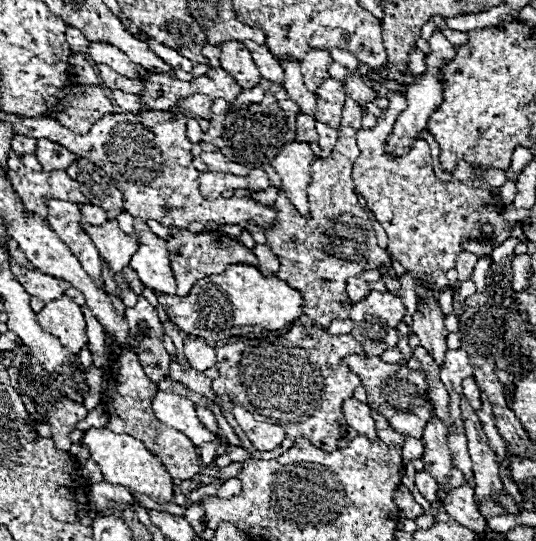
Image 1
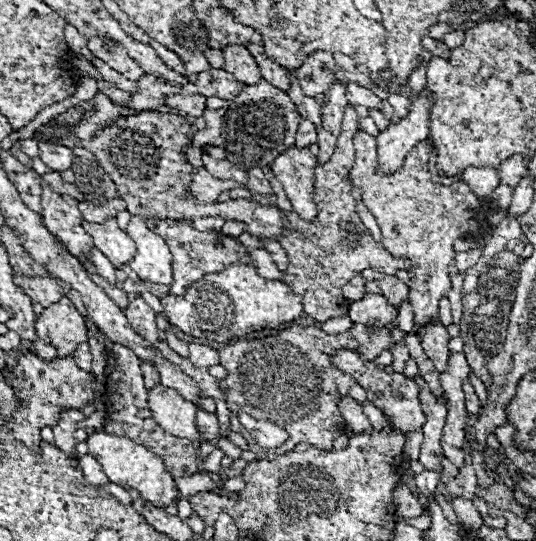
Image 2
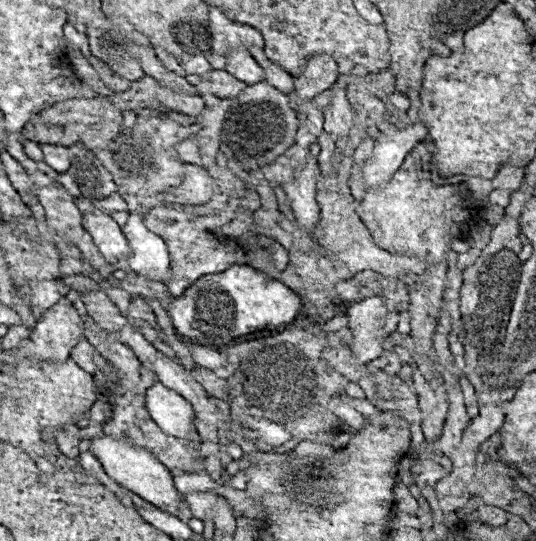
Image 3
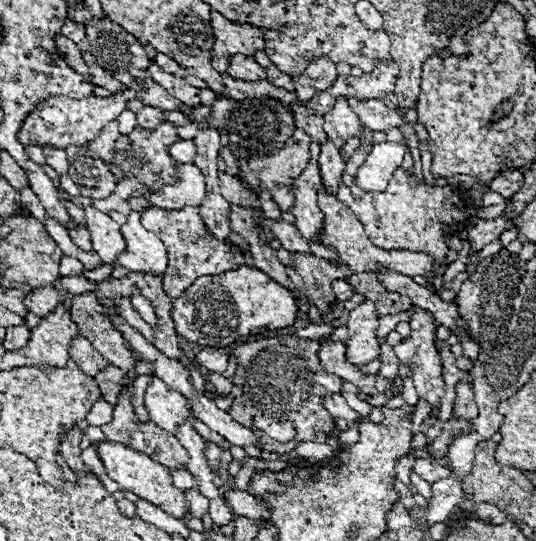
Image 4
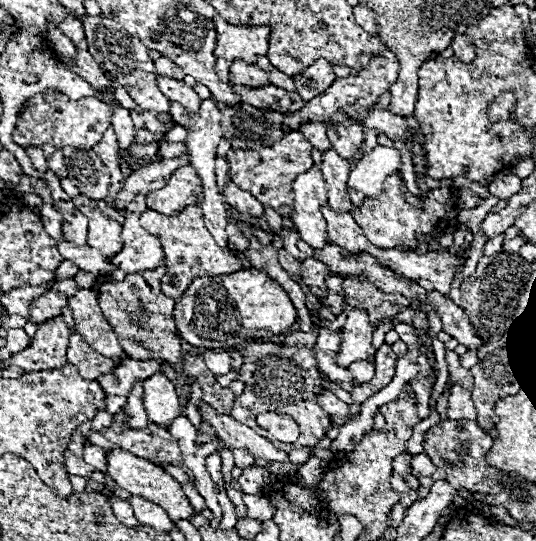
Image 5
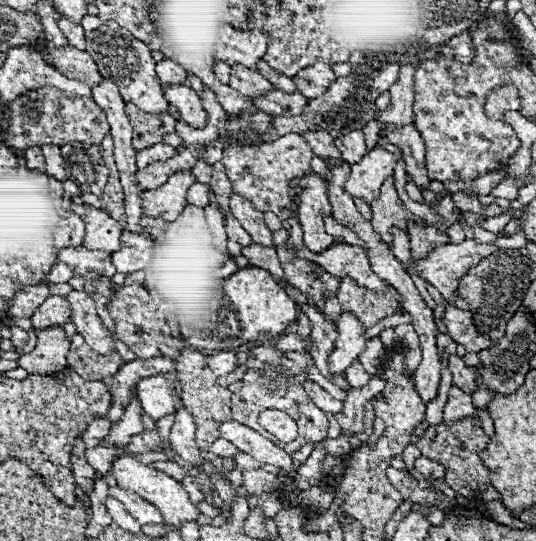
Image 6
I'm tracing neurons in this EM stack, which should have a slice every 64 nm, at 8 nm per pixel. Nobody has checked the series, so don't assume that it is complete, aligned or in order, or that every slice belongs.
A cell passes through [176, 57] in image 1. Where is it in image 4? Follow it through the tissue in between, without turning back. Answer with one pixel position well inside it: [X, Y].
[170, 66]

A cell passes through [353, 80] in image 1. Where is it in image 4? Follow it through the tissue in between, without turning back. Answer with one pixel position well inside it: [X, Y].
[375, 115]

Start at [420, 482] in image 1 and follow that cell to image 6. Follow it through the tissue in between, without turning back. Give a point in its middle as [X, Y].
[426, 466]

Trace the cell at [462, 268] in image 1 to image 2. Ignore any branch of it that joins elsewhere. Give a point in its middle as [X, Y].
[465, 260]

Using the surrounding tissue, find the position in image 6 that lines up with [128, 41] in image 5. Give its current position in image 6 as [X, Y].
[128, 41]

